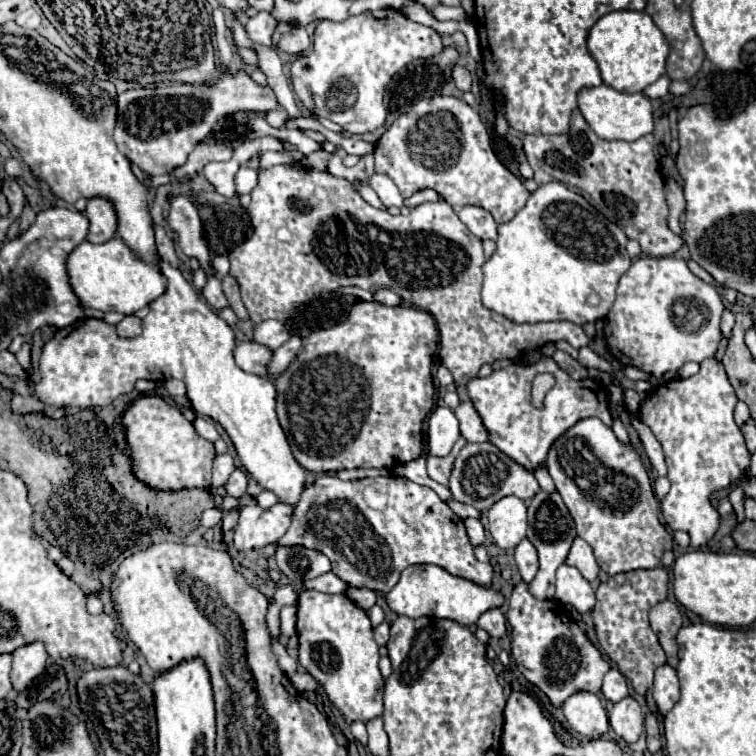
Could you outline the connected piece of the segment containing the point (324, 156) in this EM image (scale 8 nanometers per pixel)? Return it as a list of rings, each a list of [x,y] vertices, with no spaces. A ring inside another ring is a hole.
[[[319,149],[317,153],[311,153],[309,155],[309,167],[313,171],[325,171],[327,169],[327,161],[329,161],[329,155],[336,154],[336,151],[327,153],[325,149]]]

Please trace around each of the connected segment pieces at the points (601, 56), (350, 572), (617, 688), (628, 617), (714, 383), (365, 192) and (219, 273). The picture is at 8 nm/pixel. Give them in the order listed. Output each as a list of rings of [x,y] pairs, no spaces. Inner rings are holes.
[[[613,11],[603,15],[589,31],[587,47],[597,61],[603,83],[621,93],[639,93],[665,75],[669,45],[653,19],[641,11]]]
[[[321,475],[313,485],[305,487],[301,501],[293,507],[291,525],[287,533],[277,541],[277,547],[307,547],[329,557],[331,571],[343,579],[349,587],[365,587],[377,593],[387,593],[399,581],[405,567],[415,563],[431,563],[443,567],[455,577],[489,587],[493,579],[491,563],[479,563],[473,555],[473,545],[465,533],[463,519],[457,517],[451,507],[437,497],[429,487],[417,485],[405,477],[367,477],[359,481],[341,481],[335,475]]]
[[[613,667],[605,673],[603,677],[603,687],[601,687],[603,695],[607,701],[617,703],[621,699],[625,699],[629,695],[629,687],[627,687],[627,679]]]
[[[663,567],[637,569],[611,575],[597,589],[597,603],[593,607],[595,637],[601,653],[617,665],[617,669],[631,681],[635,693],[645,695],[653,687],[653,673],[665,665],[665,651],[657,635],[649,627],[649,609],[667,599],[669,577]]]
[[[715,357],[701,361],[697,375],[689,379],[673,379],[657,387],[639,405],[639,419],[651,427],[663,445],[669,467],[671,489],[661,501],[663,519],[673,531],[687,531],[691,547],[701,549],[719,529],[719,513],[711,505],[711,495],[719,489],[735,485],[749,471],[751,453],[733,421],[737,395],[727,373]]]
[[[357,181],[357,183],[355,183],[355,187],[357,187],[357,193],[359,193],[359,195],[369,203],[369,205],[373,205],[373,207],[377,207],[377,209],[385,209],[385,207],[383,207],[383,203],[379,201],[377,193],[375,193],[369,185],[365,185],[365,183]]]
[[[217,255],[213,258],[213,266],[216,270],[216,277],[221,280],[229,274],[230,262],[226,255]]]

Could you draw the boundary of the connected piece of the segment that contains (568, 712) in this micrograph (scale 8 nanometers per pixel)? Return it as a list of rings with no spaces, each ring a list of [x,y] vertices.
[[[575,693],[563,705],[567,725],[579,735],[597,739],[609,731],[607,711],[593,693]]]

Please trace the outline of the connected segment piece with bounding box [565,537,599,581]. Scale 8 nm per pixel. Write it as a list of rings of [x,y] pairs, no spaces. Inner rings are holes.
[[[577,537],[573,541],[565,563],[571,565],[571,567],[577,567],[587,581],[595,581],[597,575],[599,575],[599,565],[595,561],[595,555],[593,555],[591,547],[581,537]]]

